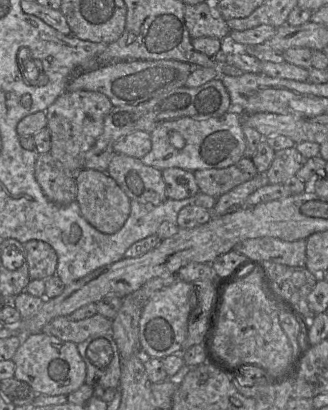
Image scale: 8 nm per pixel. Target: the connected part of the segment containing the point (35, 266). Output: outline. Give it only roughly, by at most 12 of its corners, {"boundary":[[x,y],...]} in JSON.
{"boundary":[[41,240],[23,245],[31,280],[55,275],[58,256]]}

